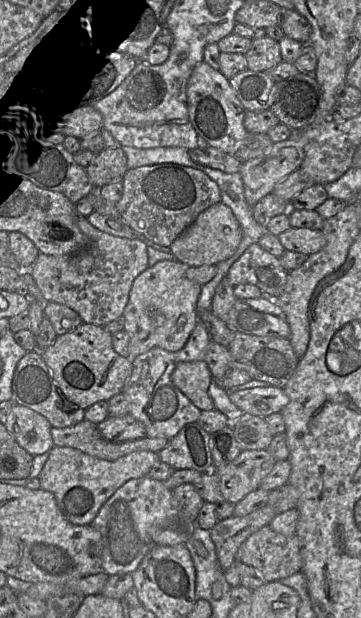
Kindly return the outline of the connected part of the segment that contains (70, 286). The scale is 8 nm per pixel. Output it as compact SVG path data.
M75 213L75 222L88 239L88 246L68 255L39 253L29 271L43 301L54 301L75 310L85 323L104 326L122 317L135 278L148 266L147 246L139 239L110 235Z

